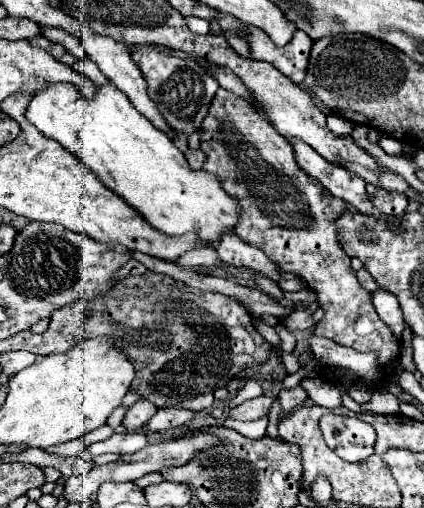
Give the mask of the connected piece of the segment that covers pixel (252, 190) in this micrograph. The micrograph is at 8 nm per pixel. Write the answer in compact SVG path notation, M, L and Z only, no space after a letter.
M219 88L209 114L201 126L201 150L207 154L203 170L213 174L223 190L241 206L235 234L263 250L281 270L301 276L309 288L319 294L325 310L315 332L341 346L361 352L377 352L381 368L399 360L401 340L377 316L371 294L361 288L349 266L351 258L337 244L335 220L345 212L357 212L353 206L335 198L323 184L305 174L293 154L291 144L259 114L247 100Z

